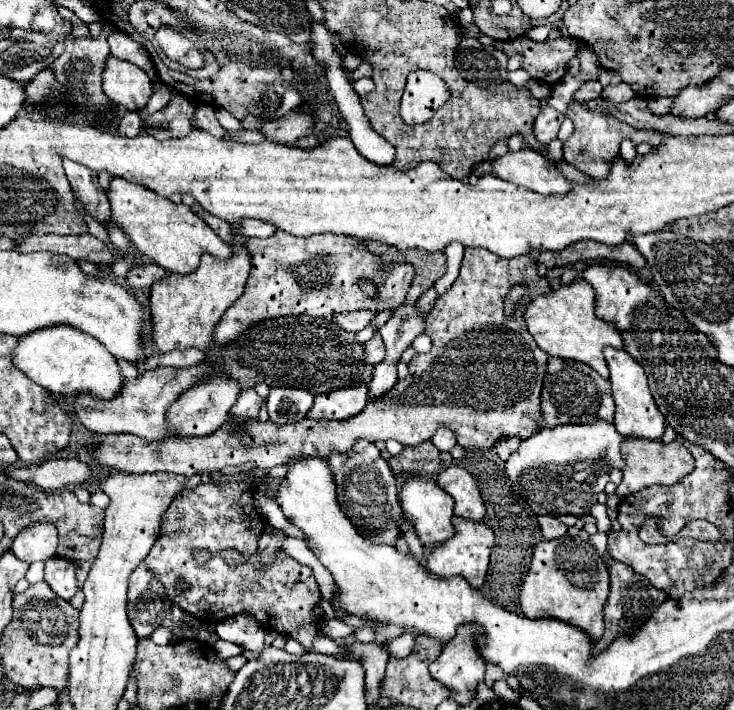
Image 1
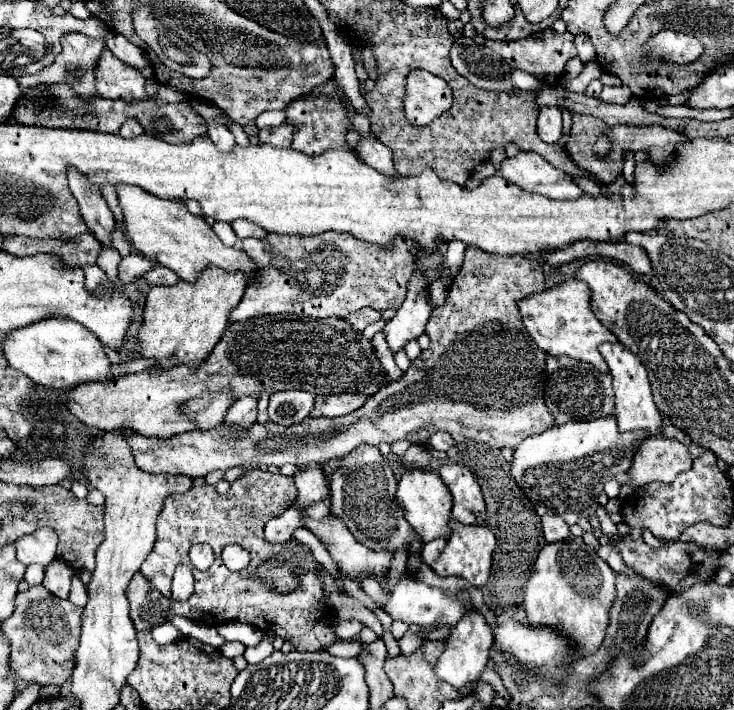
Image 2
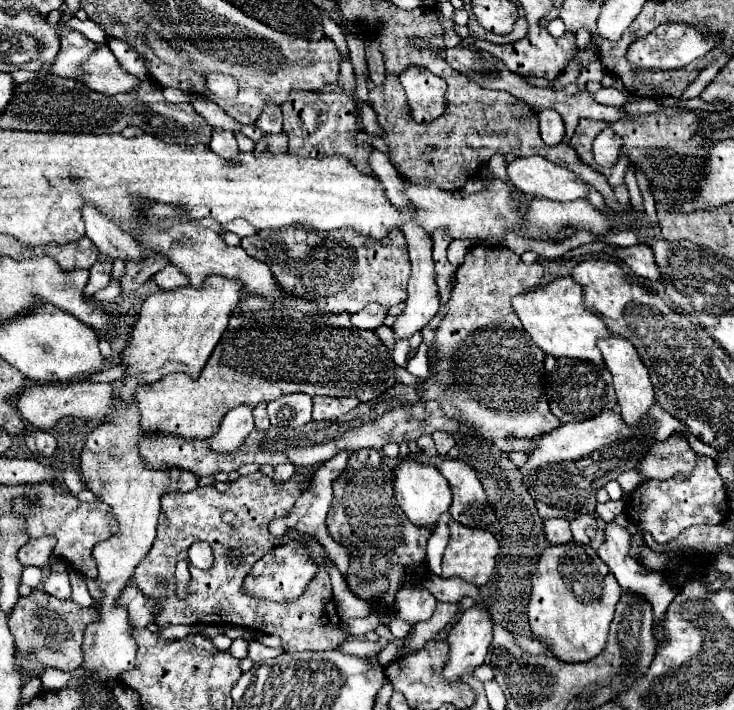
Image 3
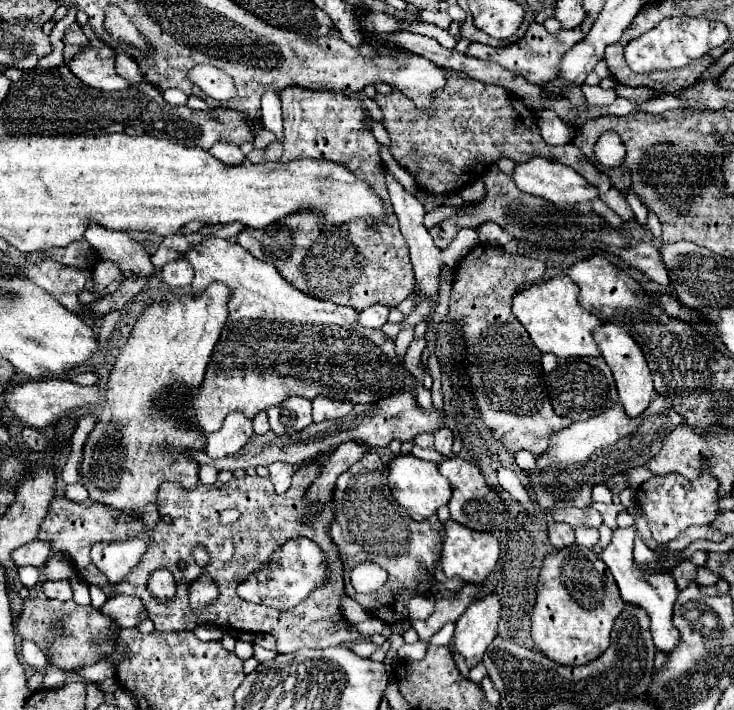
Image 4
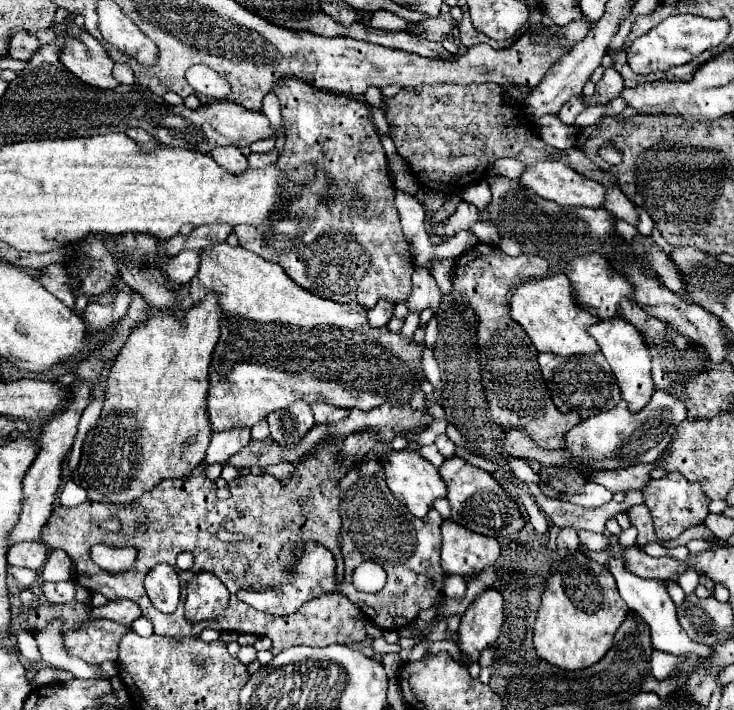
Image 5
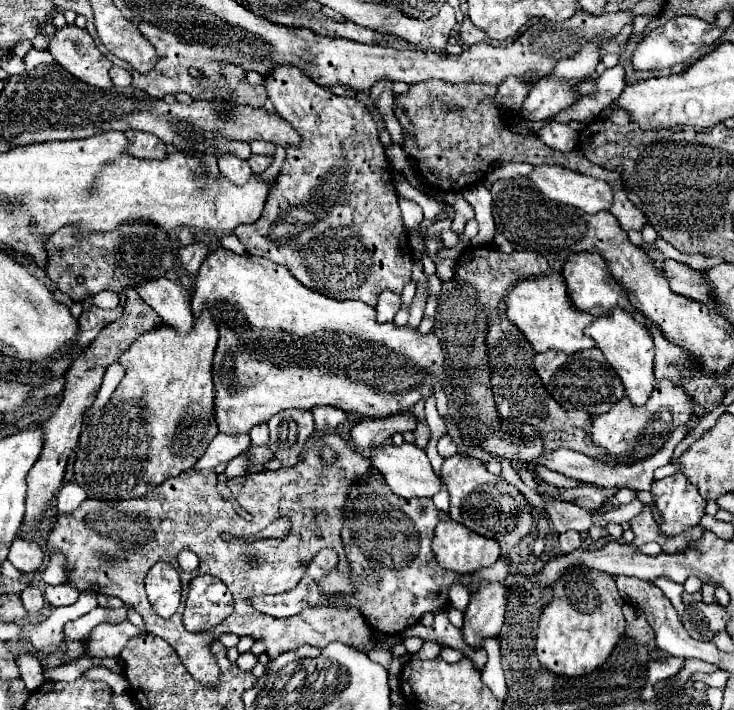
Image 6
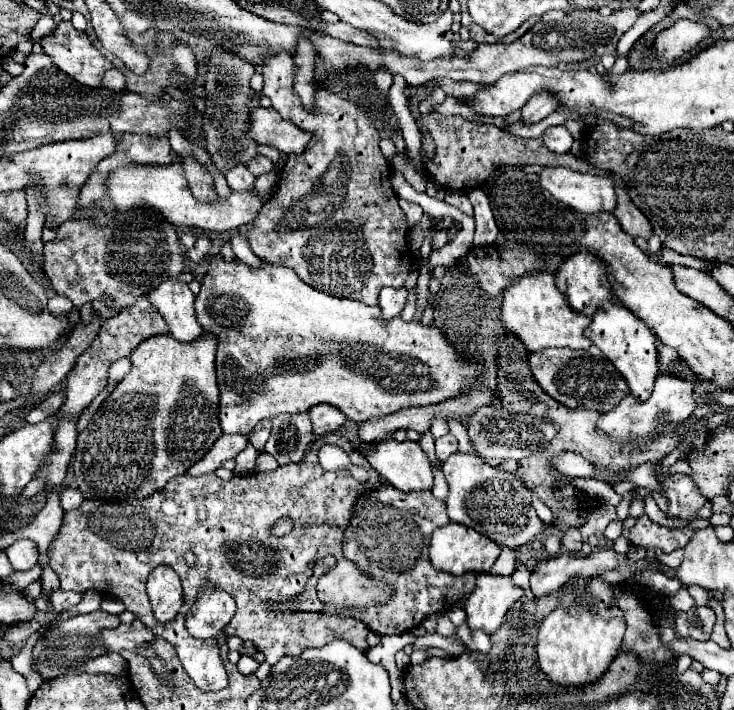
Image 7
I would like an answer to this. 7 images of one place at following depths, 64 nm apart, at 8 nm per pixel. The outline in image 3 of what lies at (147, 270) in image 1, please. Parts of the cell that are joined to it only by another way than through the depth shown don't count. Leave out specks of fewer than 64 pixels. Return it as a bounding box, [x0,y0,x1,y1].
[154,264,188,290]

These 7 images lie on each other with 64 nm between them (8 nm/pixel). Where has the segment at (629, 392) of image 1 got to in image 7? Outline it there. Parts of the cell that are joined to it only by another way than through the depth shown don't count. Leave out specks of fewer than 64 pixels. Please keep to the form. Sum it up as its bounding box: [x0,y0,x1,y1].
[586,302,658,402]

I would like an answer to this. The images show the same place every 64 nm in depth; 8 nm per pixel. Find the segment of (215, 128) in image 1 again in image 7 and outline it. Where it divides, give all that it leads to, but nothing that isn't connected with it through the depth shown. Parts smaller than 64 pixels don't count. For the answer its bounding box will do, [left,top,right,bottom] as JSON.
[226,164,256,192]

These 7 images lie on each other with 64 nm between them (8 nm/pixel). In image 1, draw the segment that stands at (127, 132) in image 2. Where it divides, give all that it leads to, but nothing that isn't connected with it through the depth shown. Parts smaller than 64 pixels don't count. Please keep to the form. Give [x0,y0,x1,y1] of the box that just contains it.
[118,112,142,138]

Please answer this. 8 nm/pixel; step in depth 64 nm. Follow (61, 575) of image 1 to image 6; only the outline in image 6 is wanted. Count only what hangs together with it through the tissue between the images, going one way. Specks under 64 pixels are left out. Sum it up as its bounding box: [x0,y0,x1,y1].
[44,584,80,608]

